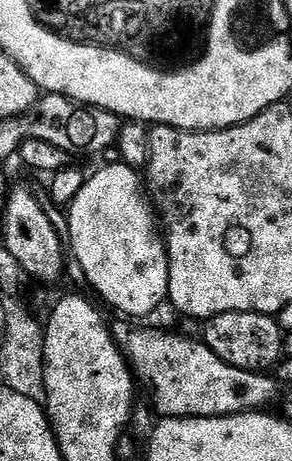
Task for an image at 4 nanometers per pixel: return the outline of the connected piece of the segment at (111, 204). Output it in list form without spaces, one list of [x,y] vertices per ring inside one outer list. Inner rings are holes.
[[[104,164],[100,168],[92,177],[88,176],[84,180],[81,191],[69,207],[68,213],[71,214],[67,217],[67,233],[71,236],[71,253],[75,256],[84,279],[95,288],[96,295],[105,304],[112,305],[117,312],[124,313],[127,317],[147,317],[162,301],[168,300],[167,247],[157,228],[157,221],[145,196],[140,176],[124,164]]]

